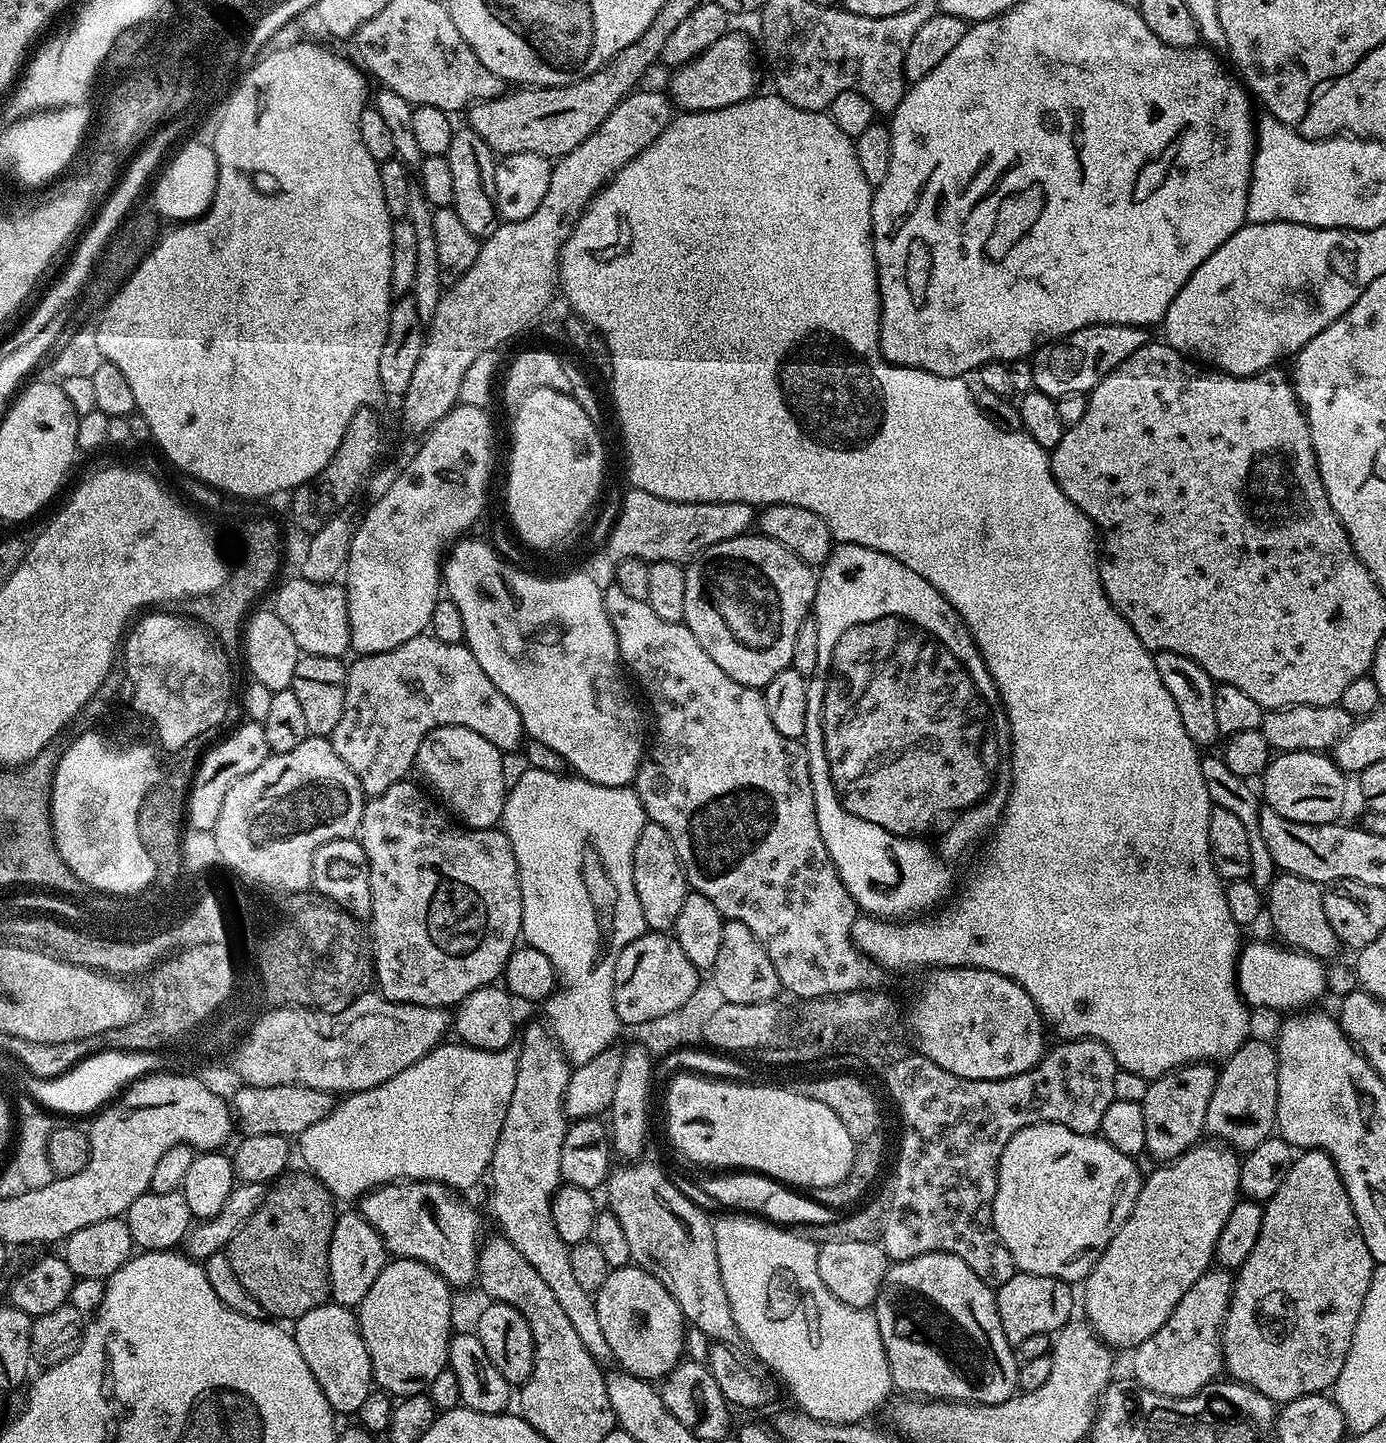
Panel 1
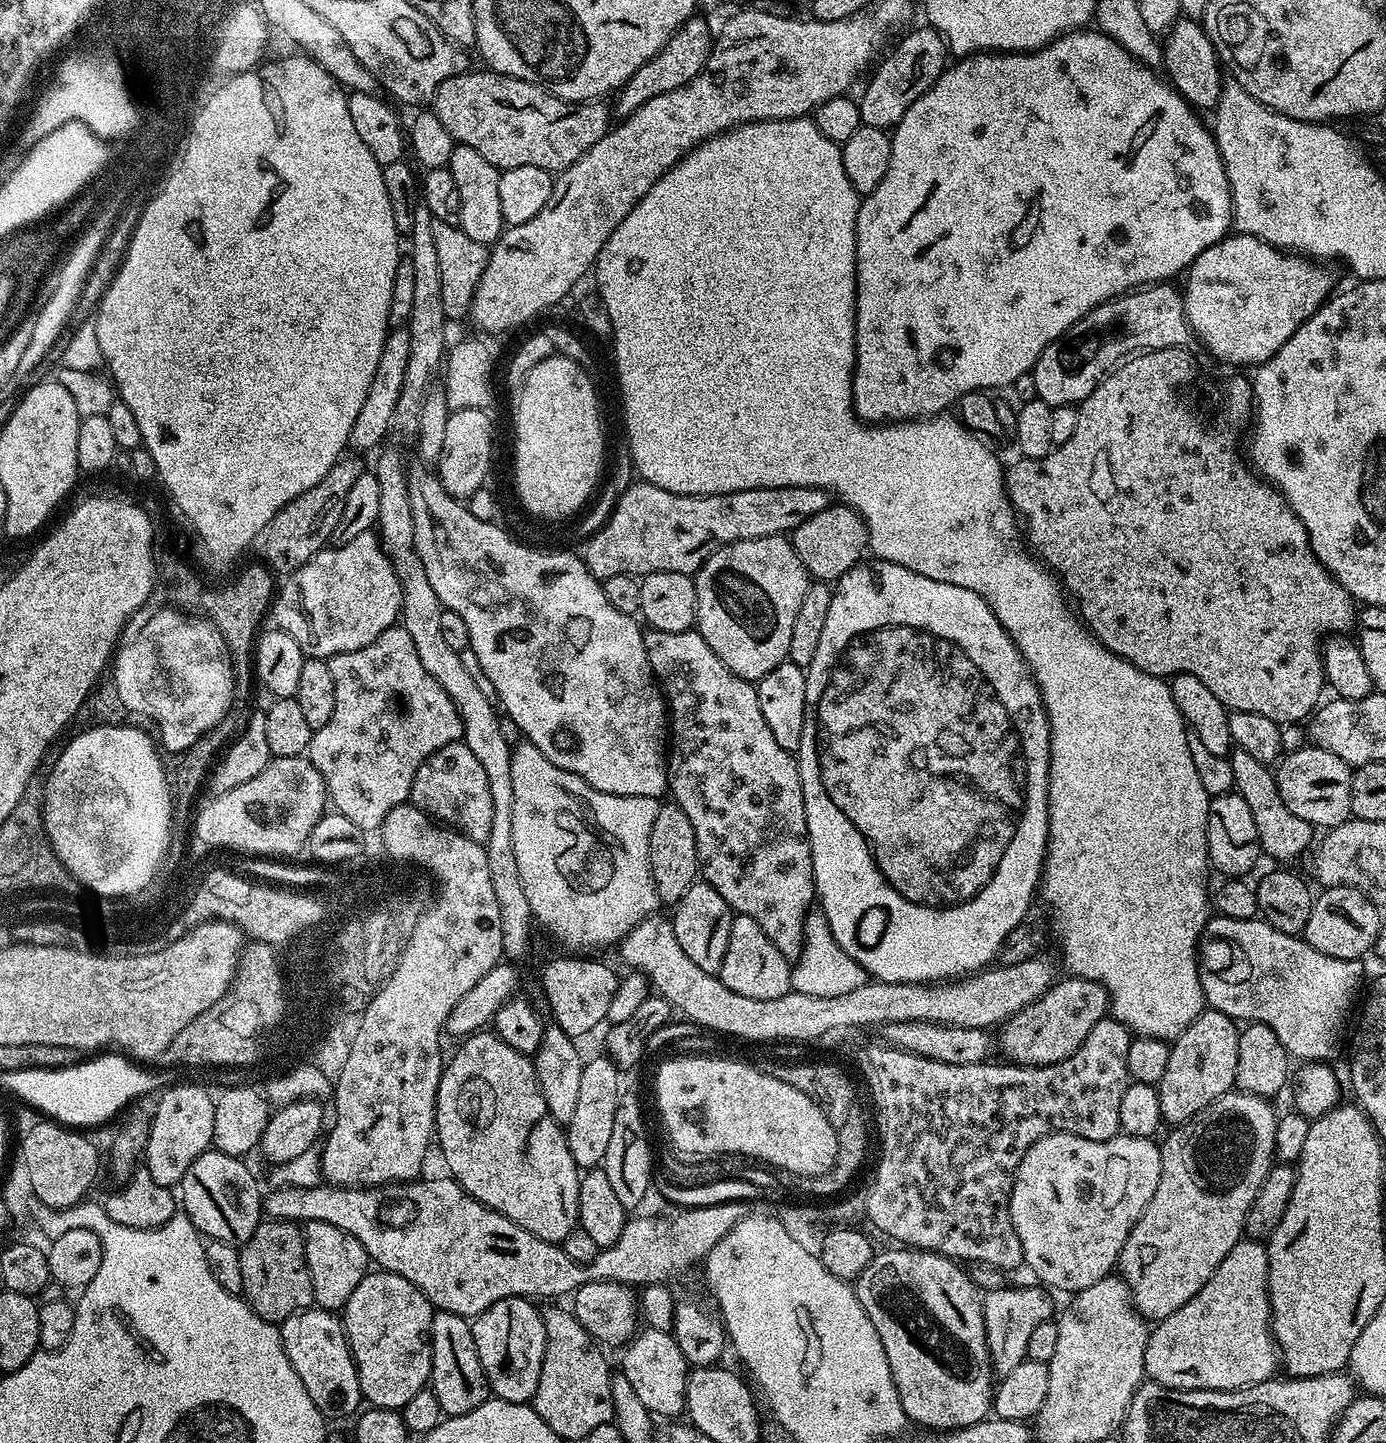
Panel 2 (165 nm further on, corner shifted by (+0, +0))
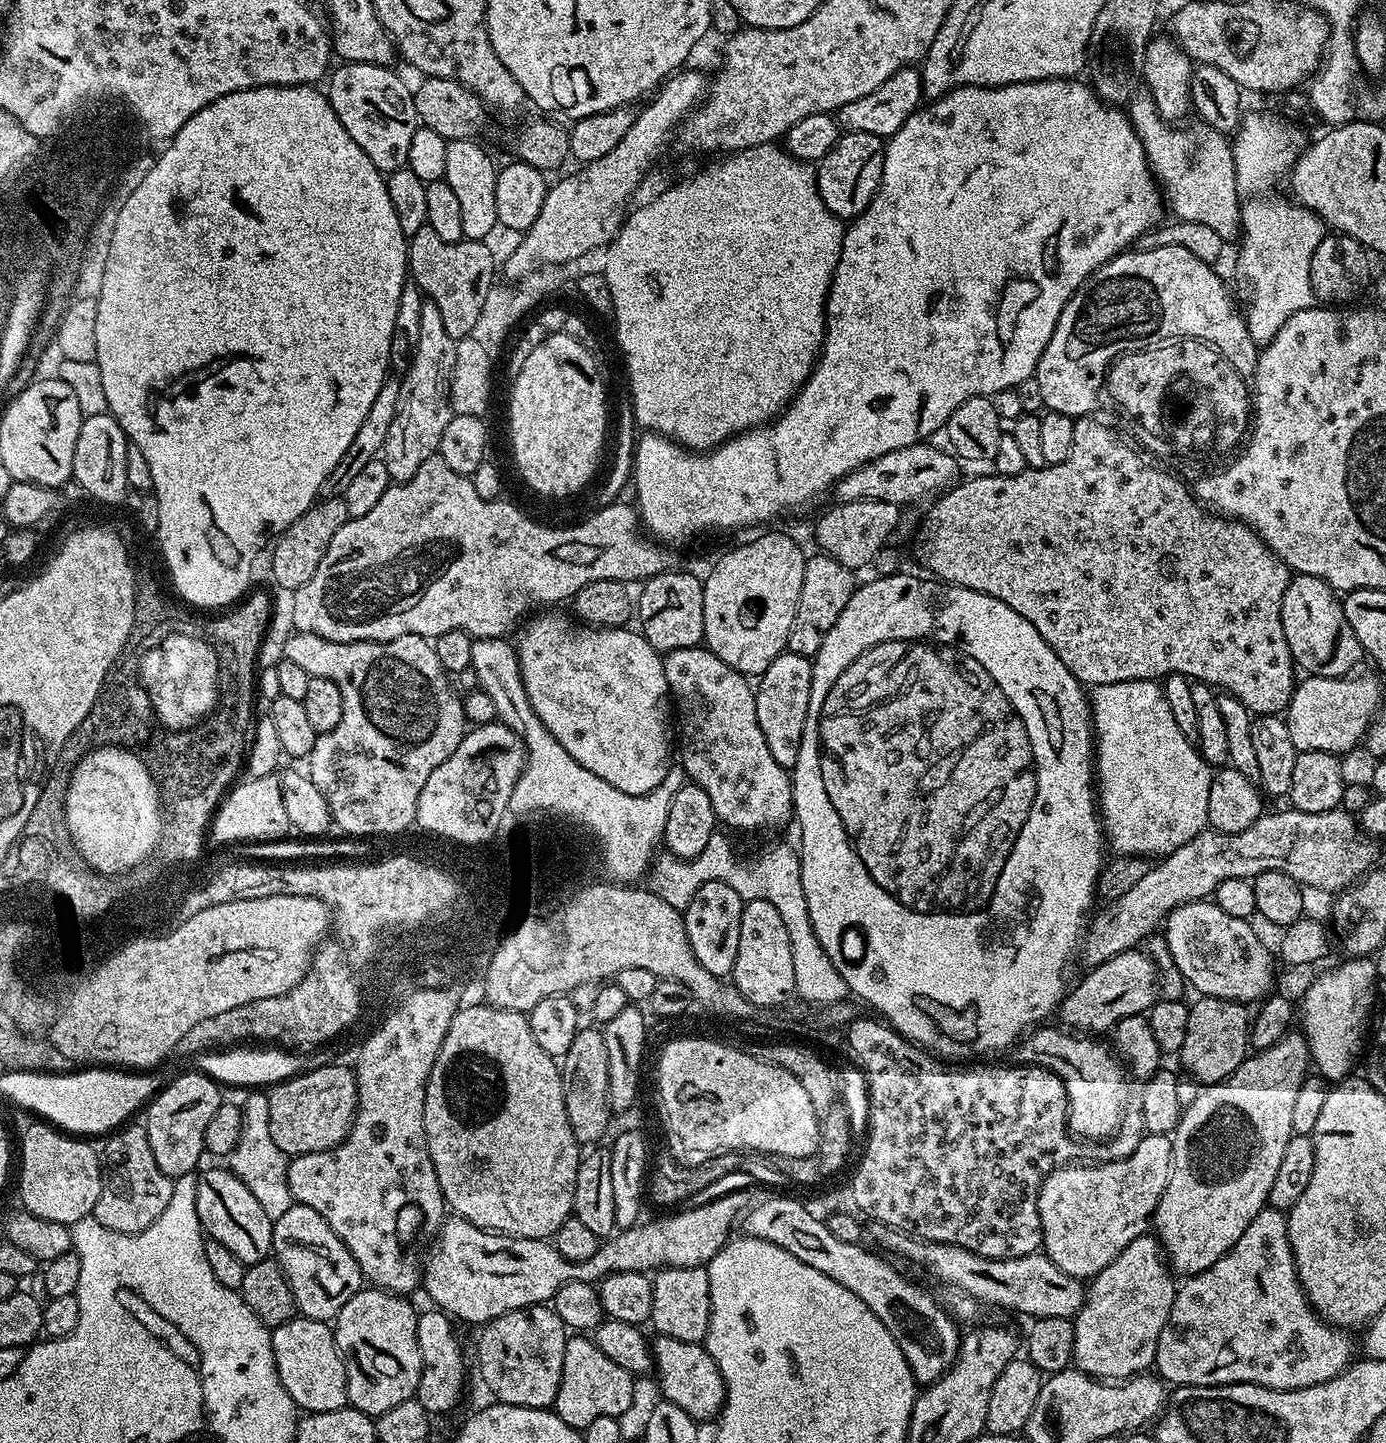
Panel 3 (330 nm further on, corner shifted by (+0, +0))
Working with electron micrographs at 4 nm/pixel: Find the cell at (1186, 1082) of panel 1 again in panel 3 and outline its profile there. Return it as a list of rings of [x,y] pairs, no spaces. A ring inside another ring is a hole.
[[[1200,996],[1197,1001],[1188,1009],[1186,1042],[1182,1042],[1178,1059],[1201,1085],[1217,1084],[1219,1080],[1233,1076],[1240,1063],[1250,1055],[1250,1012],[1235,1000]]]

